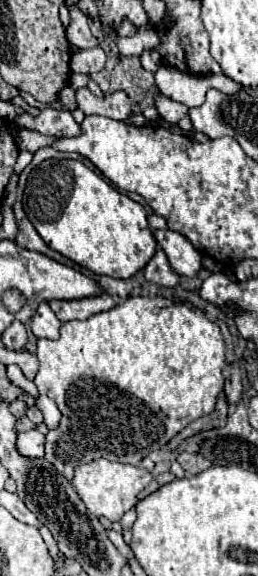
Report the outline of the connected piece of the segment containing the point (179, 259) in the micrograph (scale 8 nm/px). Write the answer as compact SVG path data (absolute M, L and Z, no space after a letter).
M159 229L153 231L157 245L165 251L169 257L171 267L185 277L195 277L201 269L201 253L185 239L185 235L171 231L171 229Z

